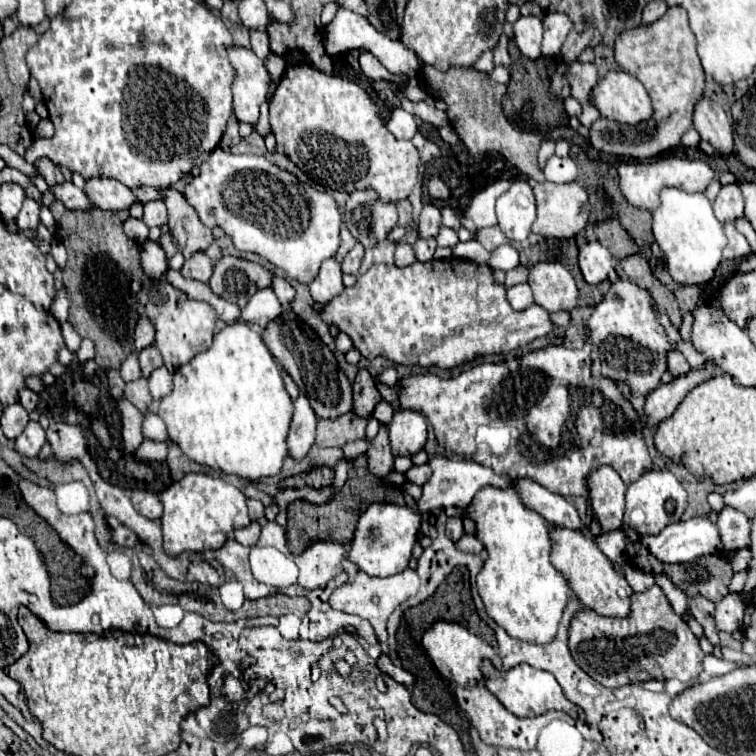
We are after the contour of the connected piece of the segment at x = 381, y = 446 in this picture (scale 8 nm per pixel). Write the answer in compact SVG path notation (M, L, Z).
M388 424L380 426L380 432L376 434L376 438L370 442L370 448L366 452L368 456L368 468L384 478L388 472L392 472L394 466L394 456L390 450L390 438L388 438Z

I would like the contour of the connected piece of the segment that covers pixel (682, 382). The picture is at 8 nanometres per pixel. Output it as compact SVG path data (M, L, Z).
M708 364L704 370L690 370L690 374L682 378L674 378L670 384L660 384L654 392L648 394L644 414L646 414L646 424L650 428L658 426L662 420L670 418L678 404L684 400L684 396L698 386L700 382L708 380L710 376L722 374L722 370L714 364Z

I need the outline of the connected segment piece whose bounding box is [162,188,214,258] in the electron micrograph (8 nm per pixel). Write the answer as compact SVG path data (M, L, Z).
M164 188L164 202L168 206L168 228L182 254L188 258L194 252L208 248L214 242L212 230L200 222L196 210L176 190Z

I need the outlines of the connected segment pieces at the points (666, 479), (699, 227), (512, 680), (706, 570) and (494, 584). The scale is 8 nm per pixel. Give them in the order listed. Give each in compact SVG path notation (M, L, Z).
M650 470L644 472L636 482L628 486L626 492L626 514L624 524L628 524L638 534L660 534L668 524L676 524L682 518L686 508L686 490L668 470Z
M664 188L660 192L660 206L652 212L654 238L662 248L668 270L678 284L704 284L714 276L714 270L722 262L722 250L726 236L722 224L716 220L712 202L706 194L690 194L678 188Z
M518 664L516 668L510 668L510 670L492 668L490 672L486 672L486 688L500 700L500 704L508 712L512 712L514 716L520 716L520 718L540 716L550 710L562 710L562 712L570 714L572 718L578 718L578 708L564 696L556 678L550 672L536 670L528 664Z
M702 556L688 564L662 564L662 572L688 596L706 596L712 602L722 600L728 594L728 582L732 578L730 562L720 556Z
M484 488L468 508L446 508L448 516L470 516L478 526L478 538L484 542L488 558L476 584L488 616L512 638L546 644L554 640L570 588L562 574L550 564L548 522L532 510L526 510L514 490Z

